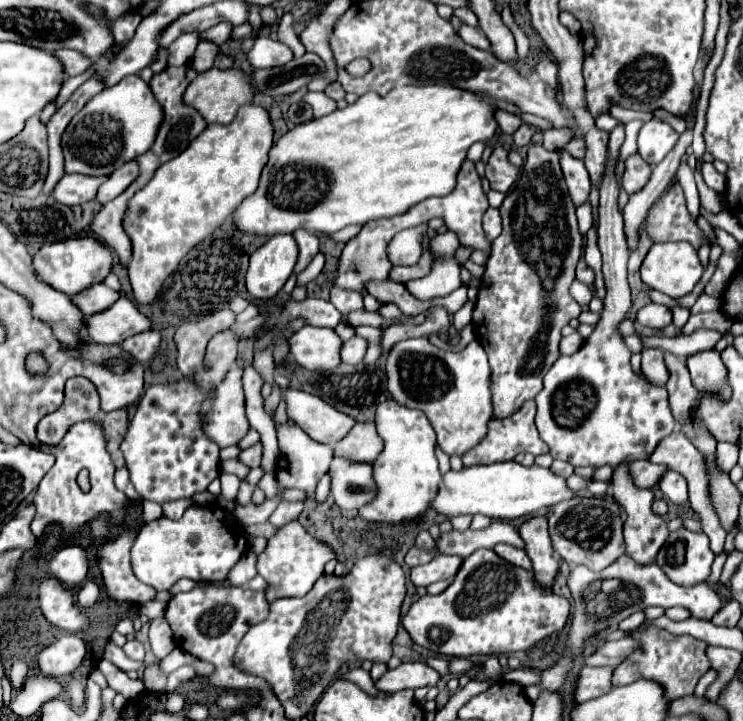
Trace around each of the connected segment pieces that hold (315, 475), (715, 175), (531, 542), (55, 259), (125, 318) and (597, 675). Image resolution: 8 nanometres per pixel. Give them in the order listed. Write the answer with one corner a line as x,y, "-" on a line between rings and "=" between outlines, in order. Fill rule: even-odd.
285,422
283,426
277,428
277,438
279,438
279,466
277,466
277,482
281,488
299,488
305,490
307,496
315,494
315,486
319,478
327,472
333,456
333,448
327,444
319,444
311,440
299,426
=
703,164
701,166
701,174
703,174
703,180
709,188
713,188
715,192
725,192
727,190
727,176
725,174
719,174
711,164
=
533,516
533,518
525,520
519,526
519,536
523,538
525,552
529,554
531,562
533,562
535,580
549,588
553,584
555,574
559,572
559,562
553,556
555,550
551,546
549,534
547,534
547,518
=
81,236
55,244
45,244
43,248
39,248
39,252
33,256
33,272
35,276
39,276
39,280
51,284
51,288
59,288
59,292
73,296
91,284
103,282
103,278
111,270
111,260
113,254
109,248
105,248
91,236
=
119,296
105,312
95,312
95,316
85,318
85,324
89,338
99,344
121,344
125,338
151,328
151,322
125,296
=
589,666
581,668
573,702
579,704
607,694
611,690
611,672
613,668
589,668

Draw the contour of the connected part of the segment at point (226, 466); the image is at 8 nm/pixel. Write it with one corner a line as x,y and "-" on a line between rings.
223,460
221,462
221,472
231,472
231,474
235,474
243,480
247,476
249,468
243,466
243,462
239,462
239,460

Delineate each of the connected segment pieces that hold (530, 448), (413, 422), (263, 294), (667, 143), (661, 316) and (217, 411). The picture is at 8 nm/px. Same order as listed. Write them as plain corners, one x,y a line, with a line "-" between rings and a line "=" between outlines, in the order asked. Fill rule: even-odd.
527,402
523,404
523,408
515,414
511,414
509,418
505,420
497,420
493,418
489,422
489,432
487,436
473,448
469,450
465,456
463,456
463,464
465,466
471,466
471,464
495,464
499,460
513,460
517,454
521,452
527,452
527,454
533,454
533,456
539,456
539,454
547,454
549,448
547,444
539,438
537,434
537,428
535,428
535,402
=
387,400
379,404
375,412
377,434
383,440
383,452
373,462
373,480
377,486
375,500
359,508
359,516
373,522
405,522
425,514
439,490
439,468
435,456
435,432
421,410
409,410
405,406
395,404
395,400
=
275,234
249,258
247,290
255,298
273,298
293,272
297,244
291,234
=
651,120
643,124
643,128
639,130
639,138
637,138
639,156
647,164
655,166
671,152
677,140
679,140
679,134
669,124
661,120
=
647,304
639,308
637,322
649,328
665,328
667,324
671,324
671,308
661,304
=
231,368
219,384
219,390
215,390
215,394
203,402
201,408
203,430
213,442
219,444
219,448
237,444
251,428
245,418
241,374
241,368

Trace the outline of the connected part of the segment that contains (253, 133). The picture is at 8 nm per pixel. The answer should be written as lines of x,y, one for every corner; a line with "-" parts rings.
243,104
235,116
235,120
227,126
207,126
201,136
197,136
183,154
163,164
155,176
141,188
131,200
127,214
123,218
125,232
131,236
133,242
133,258
127,266
129,282
133,286
133,296
137,304
147,306
155,300
157,292
161,290
165,278
177,268
179,260
203,238
213,234
231,214
233,210
257,190
259,174
267,164
269,150
273,146
273,122
269,112
257,104

